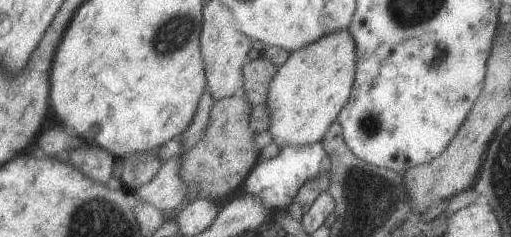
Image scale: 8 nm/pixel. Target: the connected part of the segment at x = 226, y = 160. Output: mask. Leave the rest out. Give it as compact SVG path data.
M244 94L218 99L212 105L210 124L202 140L180 156L179 173L187 182L186 202L196 198L210 198L218 203L225 201L224 196L232 194L238 186L243 186L245 178L260 160L260 150L254 141L256 134L249 124L253 119L252 108Z

